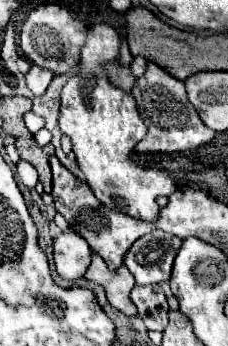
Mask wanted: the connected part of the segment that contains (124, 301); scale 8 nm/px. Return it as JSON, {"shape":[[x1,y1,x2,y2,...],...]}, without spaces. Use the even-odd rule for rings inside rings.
{"shape":[[92,253,92,263,84,277,104,285,106,297,114,309,130,317,138,315,134,303,130,303,130,291,136,285,136,281,134,275,130,275,130,271,126,269,126,265,120,265,118,269,110,269,98,253]]}

